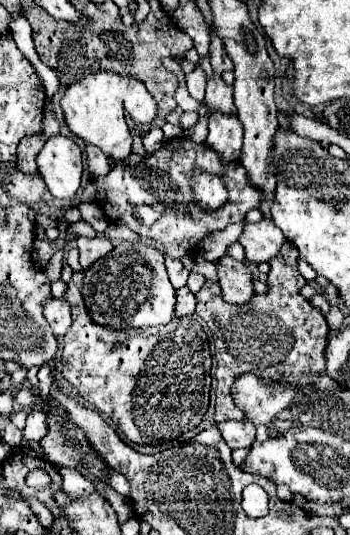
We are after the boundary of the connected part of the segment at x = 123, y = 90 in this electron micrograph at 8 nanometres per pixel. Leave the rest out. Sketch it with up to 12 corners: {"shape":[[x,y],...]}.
{"shape":[[96,71],[62,97],[72,135],[132,153],[132,125],[156,117],[146,85]]}

